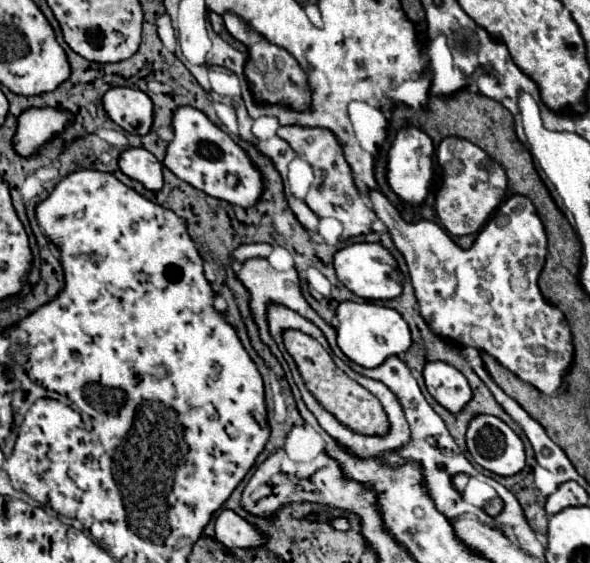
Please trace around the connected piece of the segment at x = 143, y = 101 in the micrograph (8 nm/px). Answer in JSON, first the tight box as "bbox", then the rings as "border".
{"bbox":[103,87,153,135],"border":[[[115,87],[109,89],[103,97],[103,105],[107,115],[127,133],[147,135],[153,125],[153,101],[147,93],[129,89],[129,87]]]}

